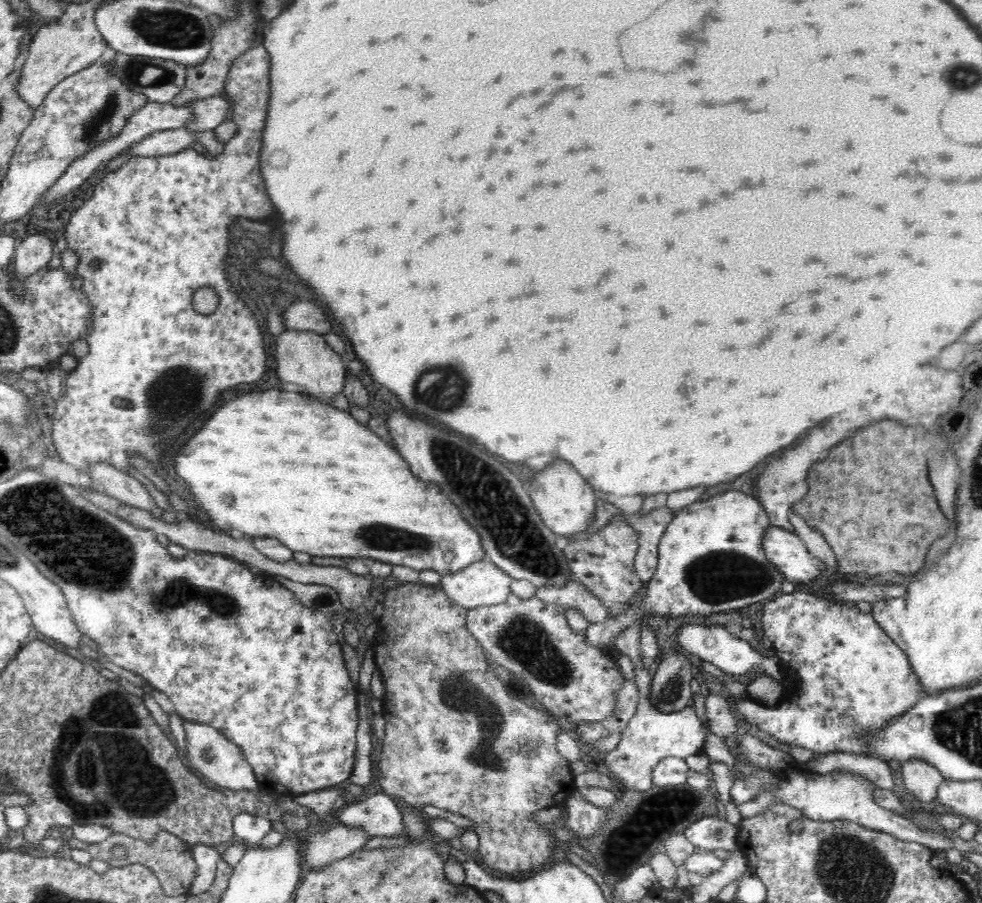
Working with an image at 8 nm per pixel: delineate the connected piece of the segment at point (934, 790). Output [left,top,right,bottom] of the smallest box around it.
[901,760,942,802]

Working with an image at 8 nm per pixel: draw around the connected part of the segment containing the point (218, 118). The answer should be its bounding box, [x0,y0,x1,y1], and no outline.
[183,95,231,132]

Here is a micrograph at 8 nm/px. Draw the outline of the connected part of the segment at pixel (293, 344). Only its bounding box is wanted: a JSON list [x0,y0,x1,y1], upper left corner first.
[276,330,345,403]

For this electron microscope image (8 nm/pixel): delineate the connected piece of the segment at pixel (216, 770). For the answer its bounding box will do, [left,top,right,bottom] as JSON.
[183,719,259,790]

